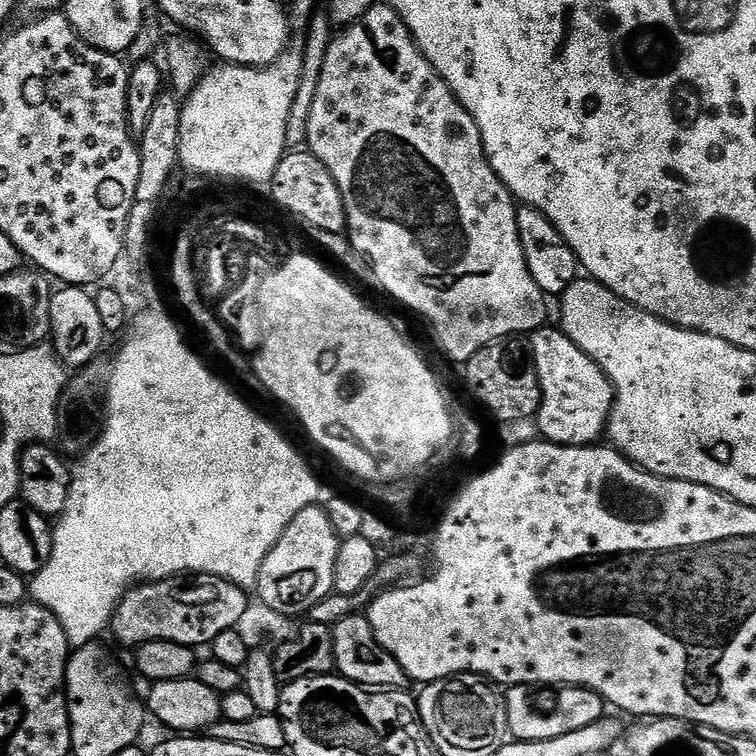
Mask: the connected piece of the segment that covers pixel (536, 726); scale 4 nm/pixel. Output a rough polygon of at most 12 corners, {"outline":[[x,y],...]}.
{"outline":[[512,686],[513,741],[583,730],[606,716],[588,688]]}

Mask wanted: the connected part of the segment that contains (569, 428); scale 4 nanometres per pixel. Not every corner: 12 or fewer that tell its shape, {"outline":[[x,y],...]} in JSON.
{"outline":[[559,327],[530,336],[539,435],[595,445],[612,384]]}

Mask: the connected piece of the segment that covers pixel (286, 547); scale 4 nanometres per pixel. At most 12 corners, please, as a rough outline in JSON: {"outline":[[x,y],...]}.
{"outline":[[302,510],[266,554],[255,595],[303,617],[334,589],[341,537]]}

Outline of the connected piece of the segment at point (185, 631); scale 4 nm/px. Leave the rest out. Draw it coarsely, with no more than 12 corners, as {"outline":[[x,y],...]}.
{"outline":[[217,576],[137,584],[110,632],[131,646],[211,645],[249,593]]}

